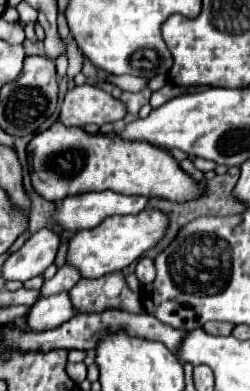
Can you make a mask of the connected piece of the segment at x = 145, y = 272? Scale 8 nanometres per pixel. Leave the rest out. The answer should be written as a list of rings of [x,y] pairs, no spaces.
[[[141,258],[139,264],[137,264],[135,274],[137,274],[137,278],[139,278],[141,284],[151,284],[155,280],[155,264],[153,264],[153,260]]]

